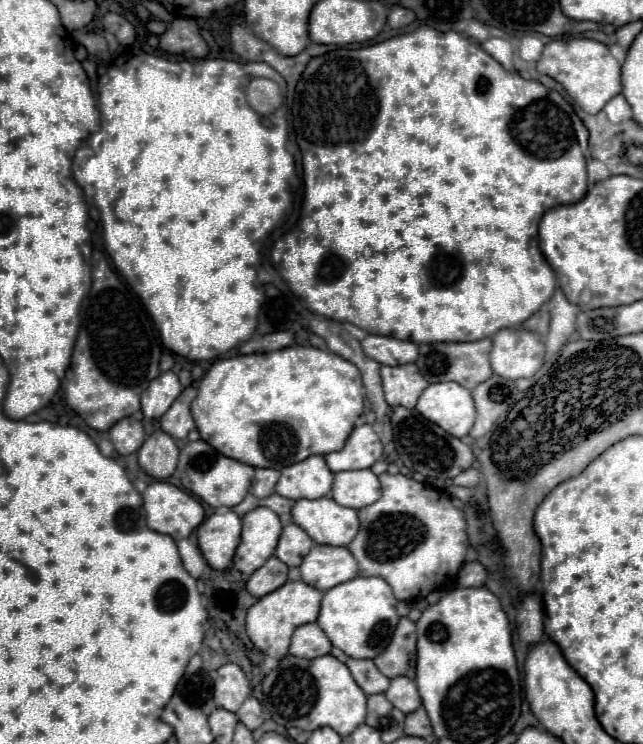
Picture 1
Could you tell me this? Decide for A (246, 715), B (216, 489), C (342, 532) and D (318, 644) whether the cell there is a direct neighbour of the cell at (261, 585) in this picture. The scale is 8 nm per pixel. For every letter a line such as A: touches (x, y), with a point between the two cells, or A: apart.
A: apart
B: apart
C: apart
D: apart

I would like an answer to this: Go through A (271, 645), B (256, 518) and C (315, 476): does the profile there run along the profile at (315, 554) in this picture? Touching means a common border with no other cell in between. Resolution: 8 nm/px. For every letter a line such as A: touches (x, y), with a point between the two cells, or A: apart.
A: touches (311, 585)
B: apart
C: apart

